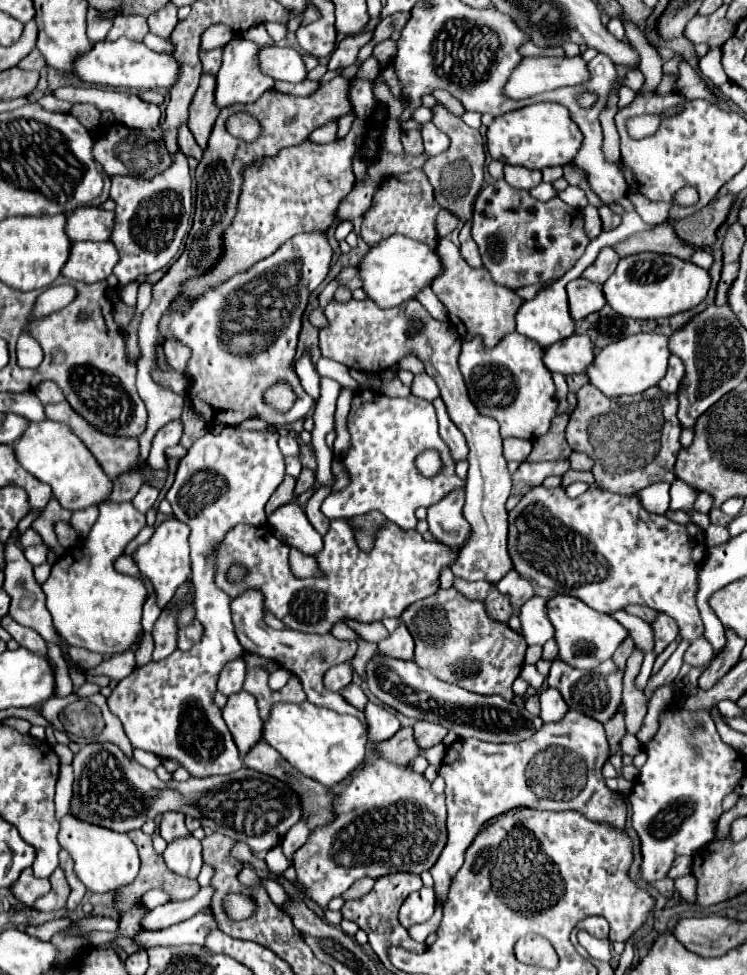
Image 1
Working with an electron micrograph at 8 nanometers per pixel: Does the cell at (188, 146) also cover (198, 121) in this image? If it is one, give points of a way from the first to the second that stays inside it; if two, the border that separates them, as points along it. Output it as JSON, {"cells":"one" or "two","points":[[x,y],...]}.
{"cells":"two","points":[[187,123],[189,130],[191,130],[193,136],[195,137],[195,140],[197,141],[197,144],[202,149],[204,149]]}

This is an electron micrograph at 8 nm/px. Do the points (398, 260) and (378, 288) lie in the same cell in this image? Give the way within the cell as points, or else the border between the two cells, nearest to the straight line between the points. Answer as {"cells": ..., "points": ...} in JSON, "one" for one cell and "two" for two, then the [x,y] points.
{"cells":"one","points":[[388,277]]}

